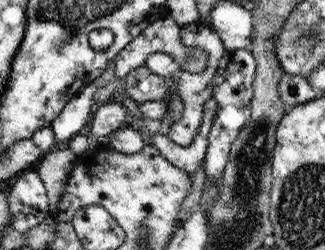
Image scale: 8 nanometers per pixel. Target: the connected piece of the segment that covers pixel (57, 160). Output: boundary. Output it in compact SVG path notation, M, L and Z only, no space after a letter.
M51 149L38 166L37 175L47 191L50 207L58 205L60 196L73 170L76 155L72 150Z

